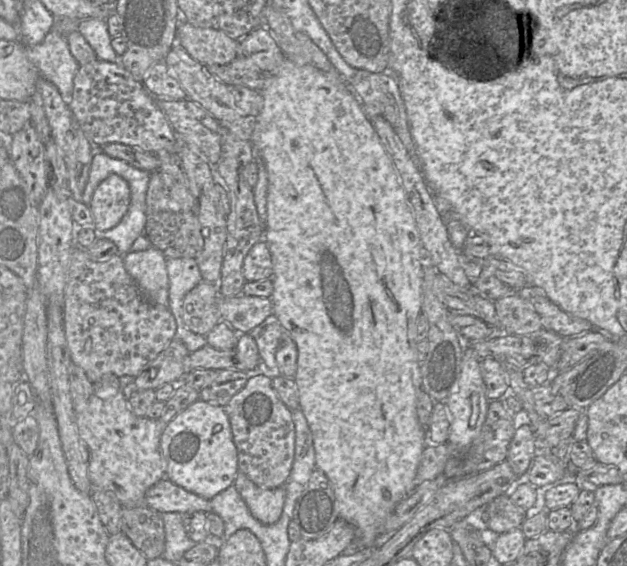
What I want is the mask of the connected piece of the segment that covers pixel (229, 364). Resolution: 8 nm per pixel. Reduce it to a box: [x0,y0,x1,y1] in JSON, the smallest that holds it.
[183,344,245,374]

